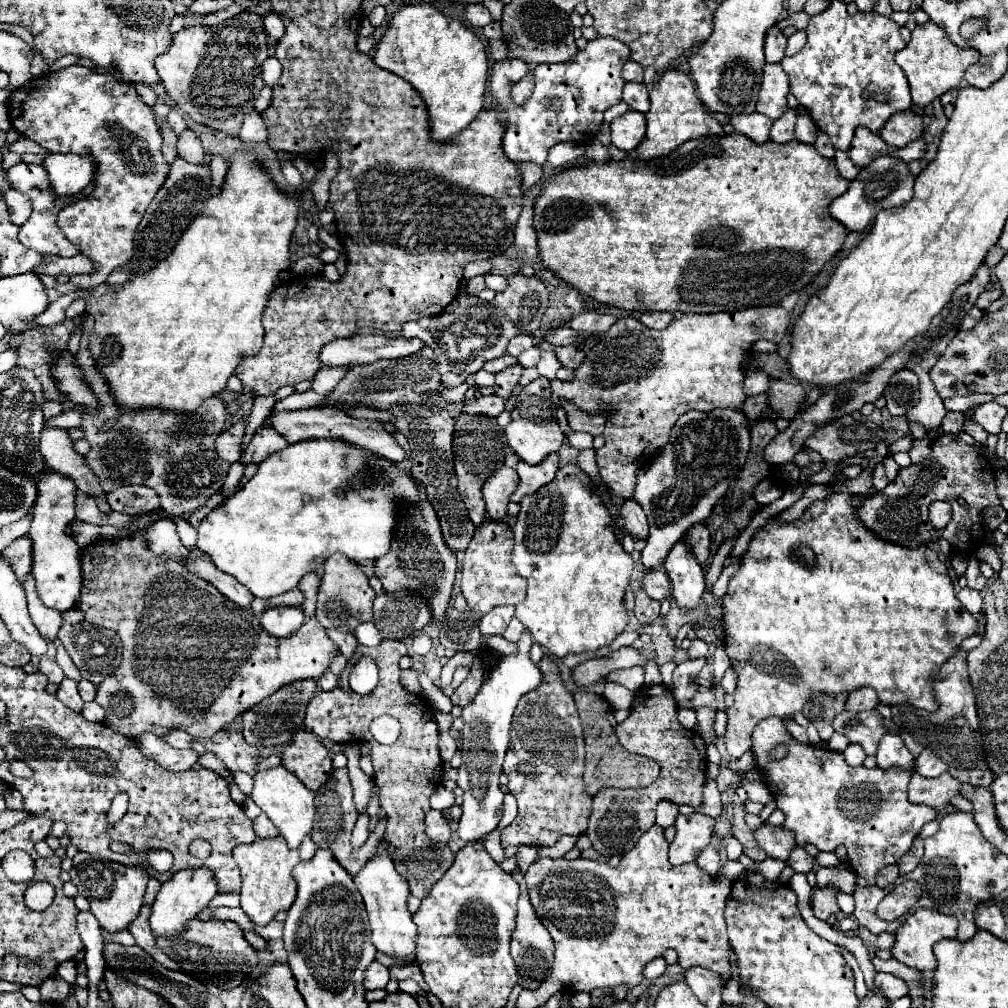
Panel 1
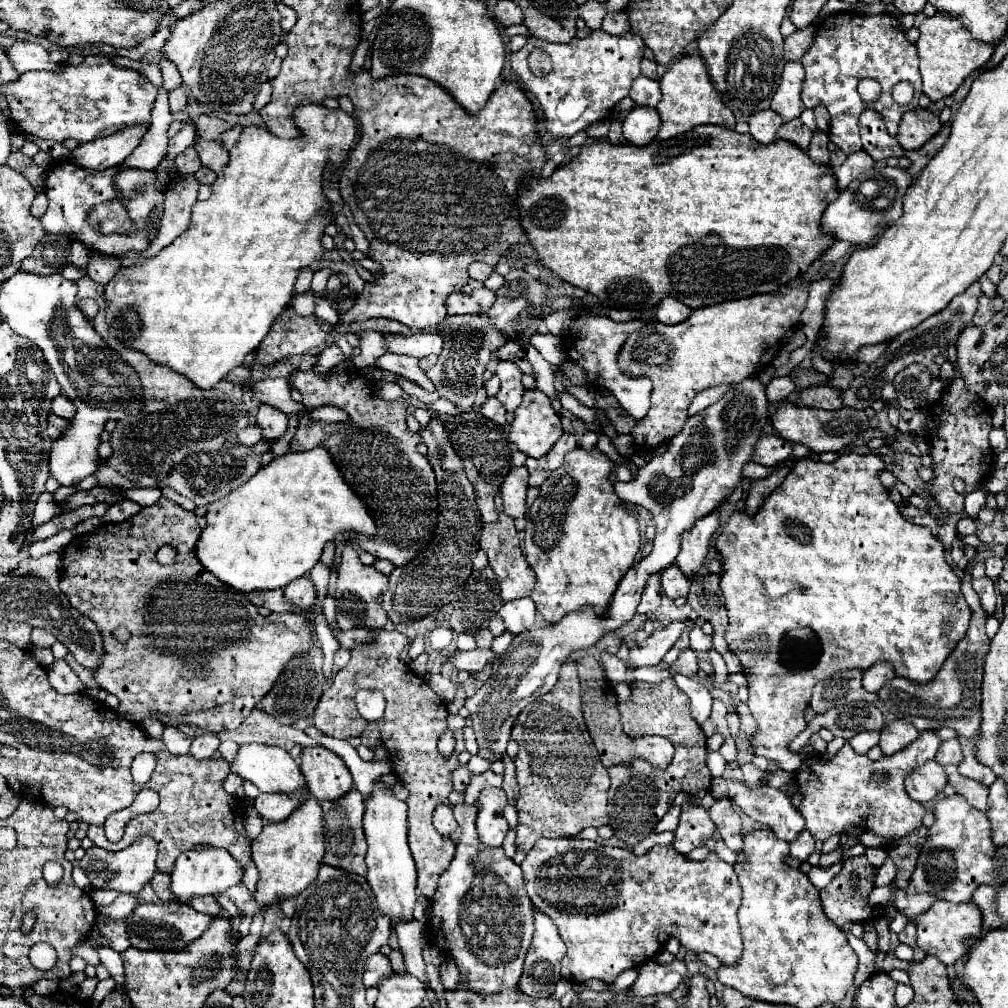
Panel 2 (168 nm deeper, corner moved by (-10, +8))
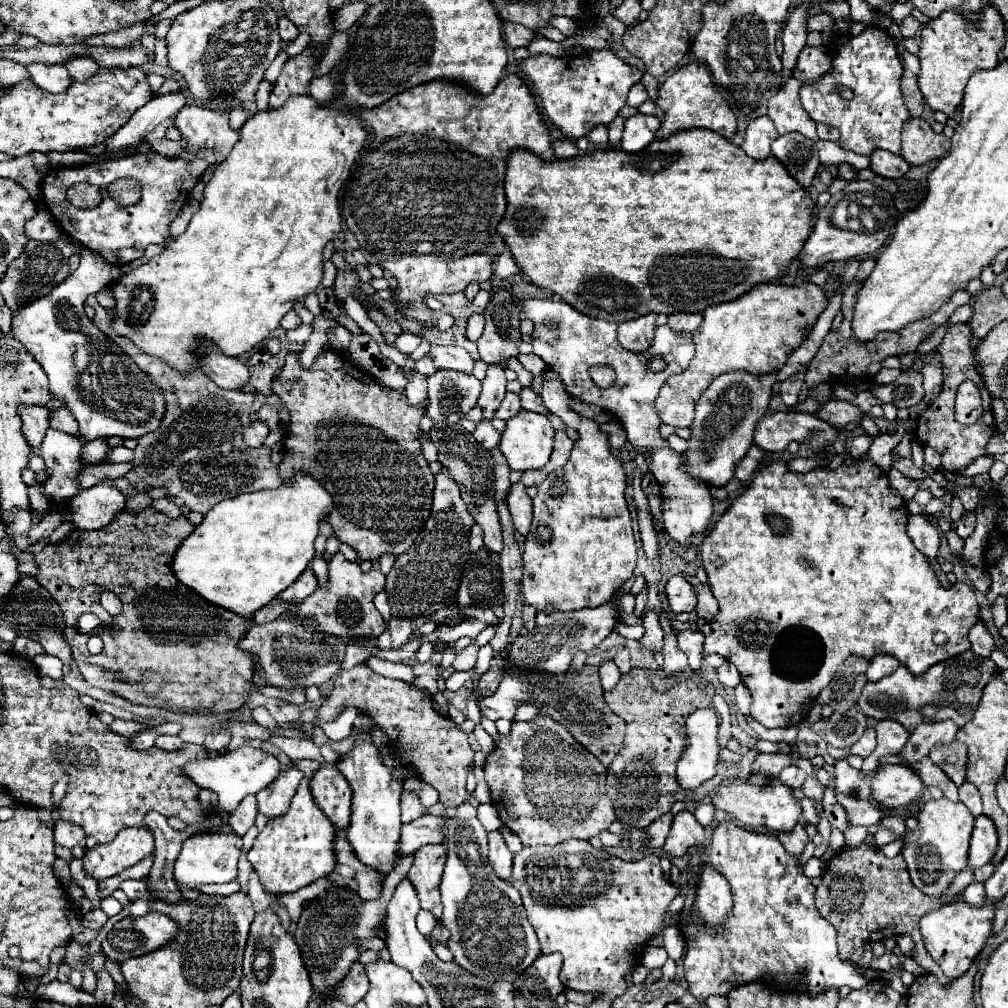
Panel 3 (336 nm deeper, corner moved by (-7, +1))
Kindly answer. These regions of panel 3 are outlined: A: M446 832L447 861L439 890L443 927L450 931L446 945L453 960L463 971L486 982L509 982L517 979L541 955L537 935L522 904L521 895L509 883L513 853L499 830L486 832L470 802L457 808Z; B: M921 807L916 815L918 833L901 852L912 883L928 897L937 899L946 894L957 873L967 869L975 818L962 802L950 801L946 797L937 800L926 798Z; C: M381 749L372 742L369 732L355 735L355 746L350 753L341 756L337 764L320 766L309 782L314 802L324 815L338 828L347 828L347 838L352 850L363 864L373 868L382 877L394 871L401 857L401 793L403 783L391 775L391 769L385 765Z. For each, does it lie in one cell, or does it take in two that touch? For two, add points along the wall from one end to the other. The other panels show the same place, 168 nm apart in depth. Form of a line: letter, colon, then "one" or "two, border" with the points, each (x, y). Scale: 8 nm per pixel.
A: two, border (487, 832), (487, 860), (489, 865), (499, 876), (508, 881)
B: one
C: two, border (336, 766), (352, 792), (348, 827)

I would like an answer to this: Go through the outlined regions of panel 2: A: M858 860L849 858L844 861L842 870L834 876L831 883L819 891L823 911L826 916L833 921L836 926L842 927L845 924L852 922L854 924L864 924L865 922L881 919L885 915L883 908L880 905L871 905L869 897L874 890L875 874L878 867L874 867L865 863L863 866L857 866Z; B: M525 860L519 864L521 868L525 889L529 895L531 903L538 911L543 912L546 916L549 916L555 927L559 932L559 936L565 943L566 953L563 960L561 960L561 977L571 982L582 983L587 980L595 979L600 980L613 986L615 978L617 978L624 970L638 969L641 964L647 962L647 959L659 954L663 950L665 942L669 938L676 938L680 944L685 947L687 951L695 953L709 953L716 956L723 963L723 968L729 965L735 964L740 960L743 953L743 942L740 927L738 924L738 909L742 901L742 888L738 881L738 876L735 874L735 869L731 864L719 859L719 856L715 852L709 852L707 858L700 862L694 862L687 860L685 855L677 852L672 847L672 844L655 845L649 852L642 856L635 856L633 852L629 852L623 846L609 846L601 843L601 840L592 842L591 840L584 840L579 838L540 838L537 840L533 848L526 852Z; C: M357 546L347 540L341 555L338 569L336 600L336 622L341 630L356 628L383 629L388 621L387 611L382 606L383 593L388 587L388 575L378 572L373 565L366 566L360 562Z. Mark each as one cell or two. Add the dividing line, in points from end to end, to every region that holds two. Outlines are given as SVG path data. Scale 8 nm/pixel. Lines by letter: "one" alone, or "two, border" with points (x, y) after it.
A: one
B: one
C: one

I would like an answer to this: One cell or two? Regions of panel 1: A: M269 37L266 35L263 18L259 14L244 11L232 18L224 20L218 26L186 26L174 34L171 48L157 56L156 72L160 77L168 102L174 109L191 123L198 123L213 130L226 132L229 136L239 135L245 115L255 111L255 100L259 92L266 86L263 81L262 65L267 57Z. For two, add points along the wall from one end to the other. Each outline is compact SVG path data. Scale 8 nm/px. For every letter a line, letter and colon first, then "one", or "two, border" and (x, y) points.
A: one

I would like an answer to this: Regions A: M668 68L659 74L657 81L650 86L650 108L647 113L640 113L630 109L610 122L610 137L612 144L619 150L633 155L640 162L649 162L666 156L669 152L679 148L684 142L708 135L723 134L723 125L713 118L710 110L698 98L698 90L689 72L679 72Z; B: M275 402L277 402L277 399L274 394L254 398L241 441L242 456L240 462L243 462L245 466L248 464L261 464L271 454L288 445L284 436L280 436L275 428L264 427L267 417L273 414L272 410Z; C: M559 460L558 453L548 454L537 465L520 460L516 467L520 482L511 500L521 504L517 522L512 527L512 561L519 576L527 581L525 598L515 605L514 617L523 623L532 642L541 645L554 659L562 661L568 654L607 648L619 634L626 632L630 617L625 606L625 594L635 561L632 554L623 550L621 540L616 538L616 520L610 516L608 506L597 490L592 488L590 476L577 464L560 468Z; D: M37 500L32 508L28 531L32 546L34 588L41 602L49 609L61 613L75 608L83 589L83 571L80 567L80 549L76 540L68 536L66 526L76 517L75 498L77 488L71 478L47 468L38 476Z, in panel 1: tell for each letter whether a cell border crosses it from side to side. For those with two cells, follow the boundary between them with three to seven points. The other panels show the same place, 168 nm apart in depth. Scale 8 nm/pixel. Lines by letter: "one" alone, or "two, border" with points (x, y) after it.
A: two, border (644, 113), (644, 136), (633, 152)
B: two, border (263, 427), (260, 426), (254, 432), (243, 452)
C: two, border (559, 467), (555, 475), (547, 483), (527, 494), (520, 503)
D: one

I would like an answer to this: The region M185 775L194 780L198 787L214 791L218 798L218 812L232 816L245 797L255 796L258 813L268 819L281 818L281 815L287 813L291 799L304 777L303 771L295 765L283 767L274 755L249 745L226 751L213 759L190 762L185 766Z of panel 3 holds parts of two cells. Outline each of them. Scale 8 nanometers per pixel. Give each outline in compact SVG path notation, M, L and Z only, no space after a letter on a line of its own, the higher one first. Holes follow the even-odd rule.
M247 745L226 751L213 759L190 762L185 766L185 775L194 780L198 787L214 791L218 798L218 812L226 812L232 816L245 797L257 795L259 791L265 790L278 780L283 768L274 755L263 751L260 747L254 748L254 746Z
M295 765L284 767L278 780L255 795L258 813L268 819L281 818L281 815L287 813L290 808L291 799L298 790L303 777L303 771L297 769Z

